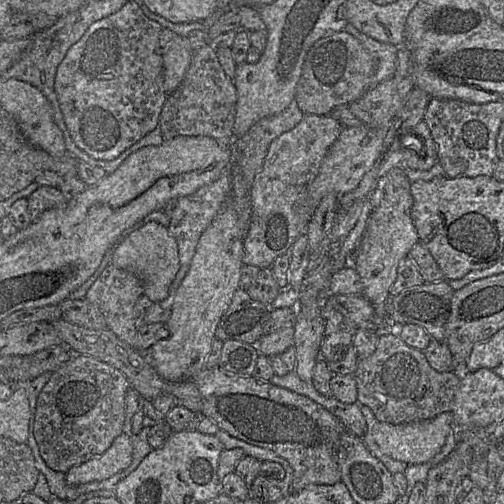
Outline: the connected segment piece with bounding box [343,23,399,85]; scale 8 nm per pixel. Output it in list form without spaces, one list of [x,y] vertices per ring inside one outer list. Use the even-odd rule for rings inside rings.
[[[348,23],[343,30],[357,38],[374,57],[376,61],[376,72],[374,74],[373,85],[393,77],[397,68],[399,47],[389,43],[377,41],[360,32],[351,23]]]

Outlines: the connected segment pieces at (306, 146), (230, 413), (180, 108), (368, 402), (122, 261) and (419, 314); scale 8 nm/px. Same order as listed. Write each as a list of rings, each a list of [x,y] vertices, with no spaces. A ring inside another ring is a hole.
[[[305,114],[292,130],[272,140],[262,168],[255,175],[250,189],[252,213],[244,239],[243,265],[270,268],[274,260],[289,252],[294,241],[305,232],[311,216],[300,215],[297,206],[304,201],[308,184],[318,174],[323,158],[338,138],[342,127],[330,114]]]
[[[217,367],[203,368],[193,376],[202,397],[202,417],[212,419],[220,430],[249,444],[273,451],[284,458],[293,469],[291,487],[300,492],[309,484],[333,485],[341,481],[341,472],[336,460],[336,450],[341,435],[347,431],[344,424],[326,408],[310,398],[273,385],[271,382],[257,380],[251,376],[237,376],[225,373]]]
[[[213,44],[193,49],[191,63],[183,81],[168,95],[162,108],[159,125],[163,139],[169,141],[176,136],[208,136],[221,146],[230,146],[234,140],[236,104],[236,87],[220,65]]]
[[[396,332],[380,334],[375,351],[360,359],[354,377],[357,383],[357,402],[371,409],[379,422],[403,424],[423,421],[453,410],[454,396],[463,371],[438,372],[428,363],[423,351],[408,346]]]
[[[148,222],[131,232],[114,250],[111,263],[120,269],[135,273],[143,281],[145,294],[153,303],[168,296],[168,290],[179,267],[179,252],[176,239],[167,227],[157,222]]]
[[[445,279],[405,289],[397,295],[389,295],[386,301],[387,317],[394,326],[415,324],[424,328],[432,339],[445,341],[446,323],[450,315],[451,300],[454,292],[455,290]]]

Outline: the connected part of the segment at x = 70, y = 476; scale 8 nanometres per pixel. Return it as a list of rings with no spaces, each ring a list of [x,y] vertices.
[[[121,433],[104,453],[68,470],[65,473],[66,483],[77,486],[106,480],[125,470],[132,462],[132,454],[129,437]]]

